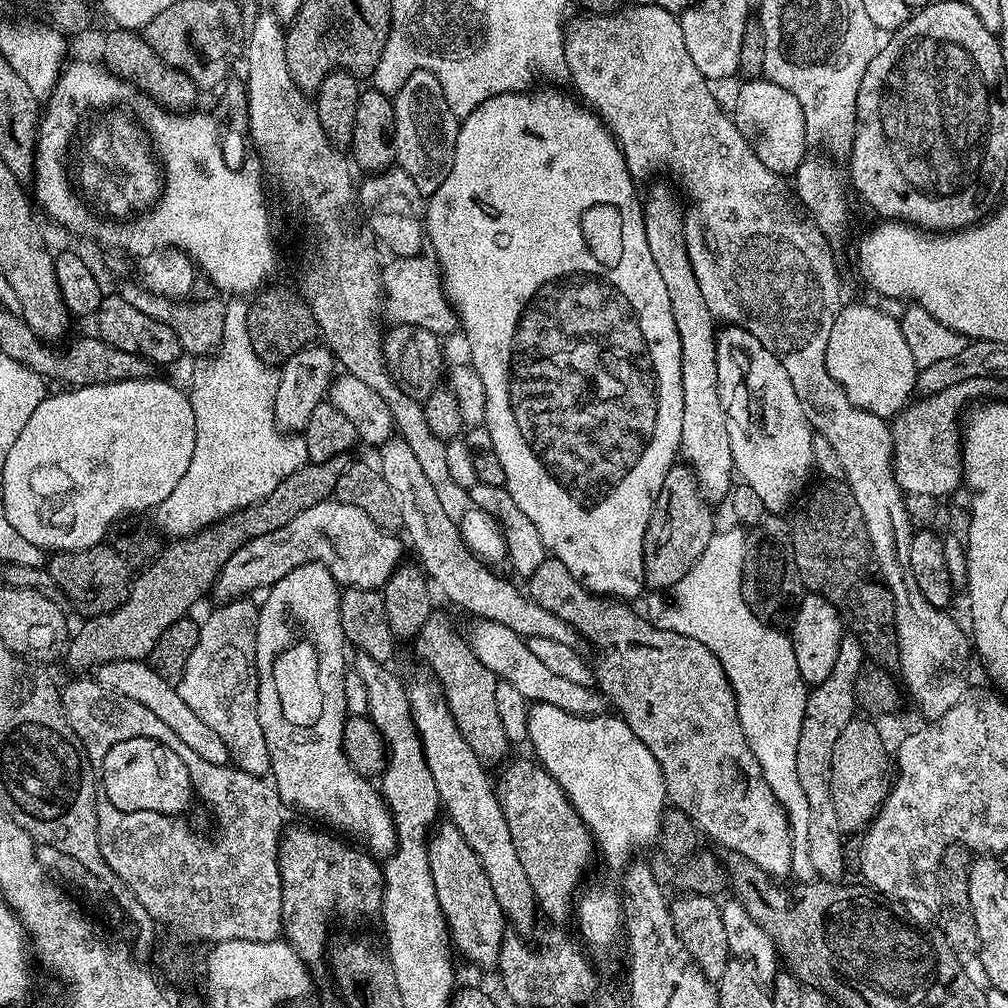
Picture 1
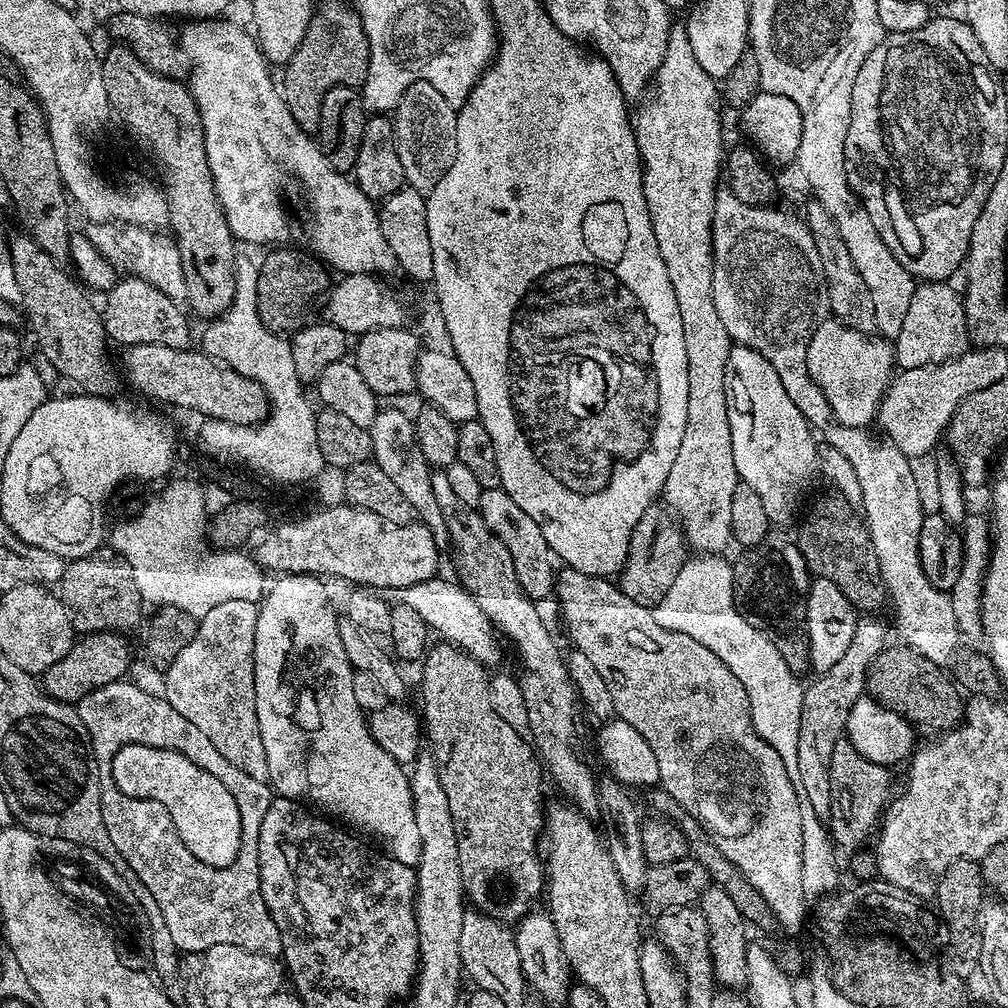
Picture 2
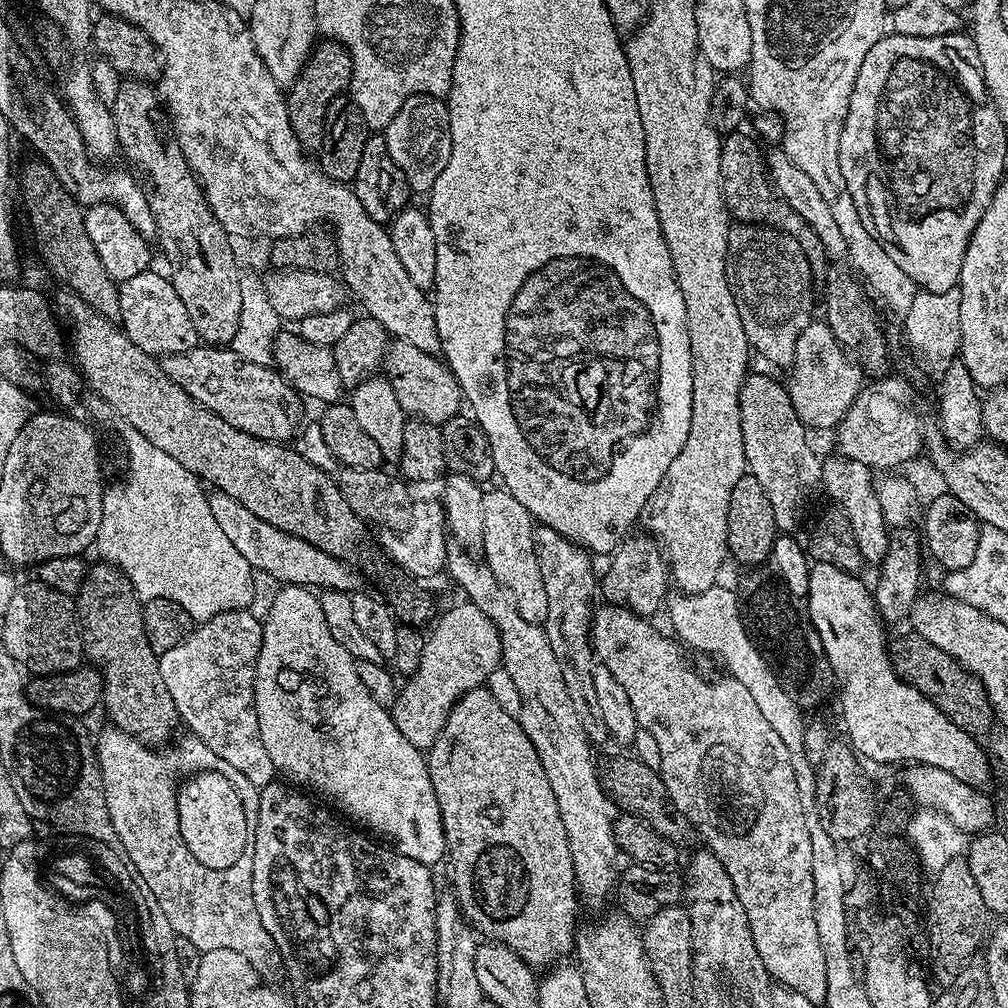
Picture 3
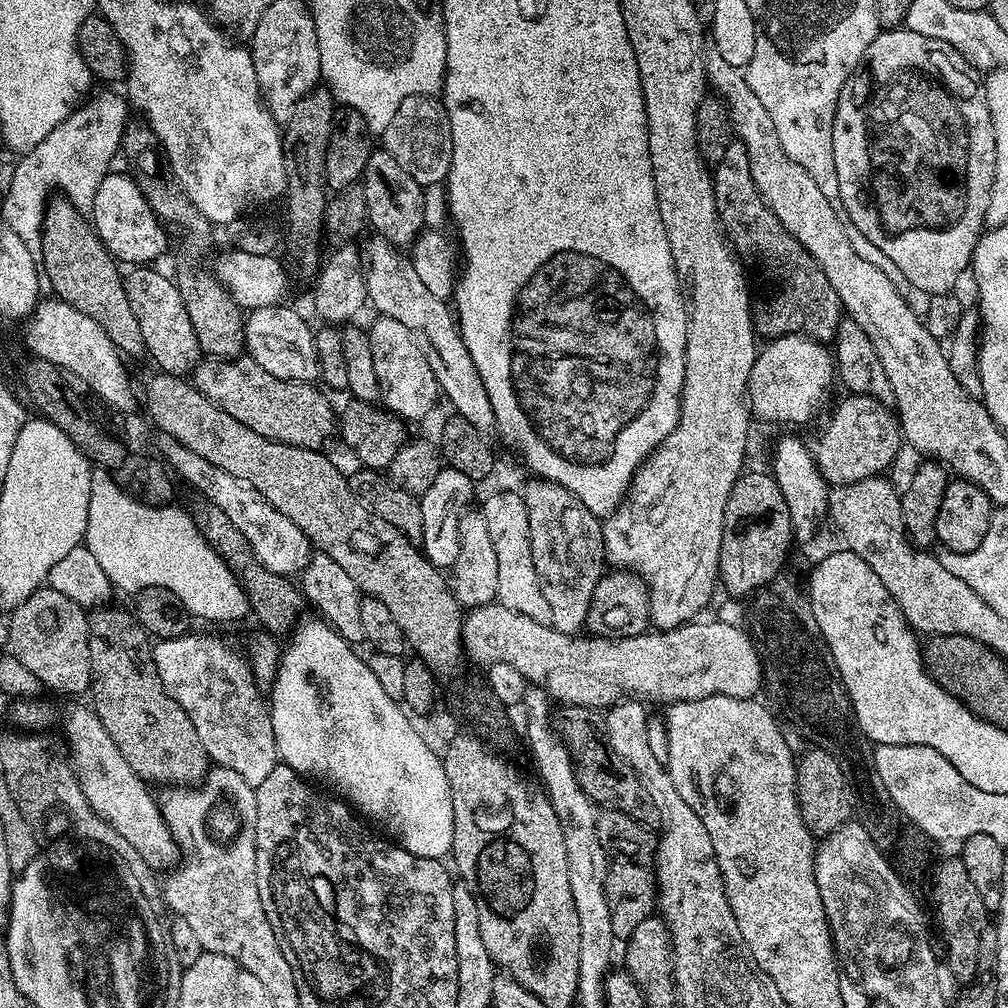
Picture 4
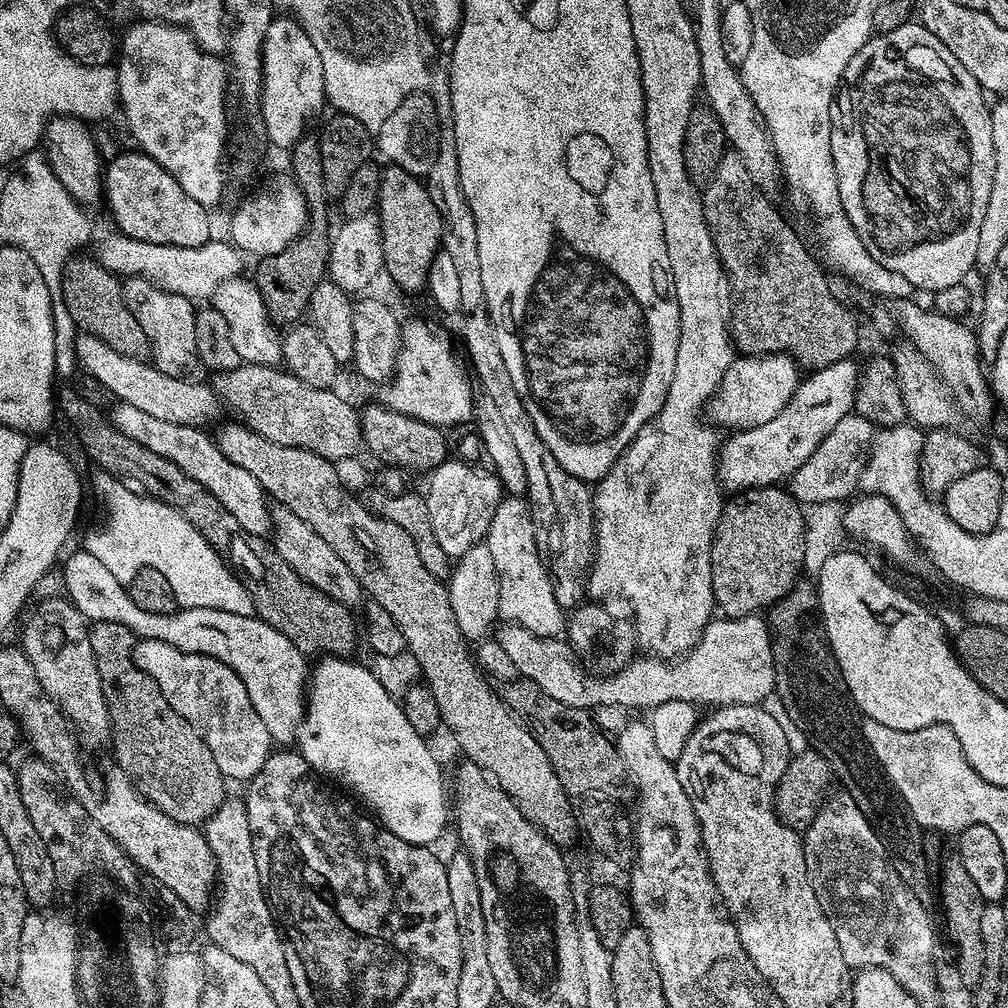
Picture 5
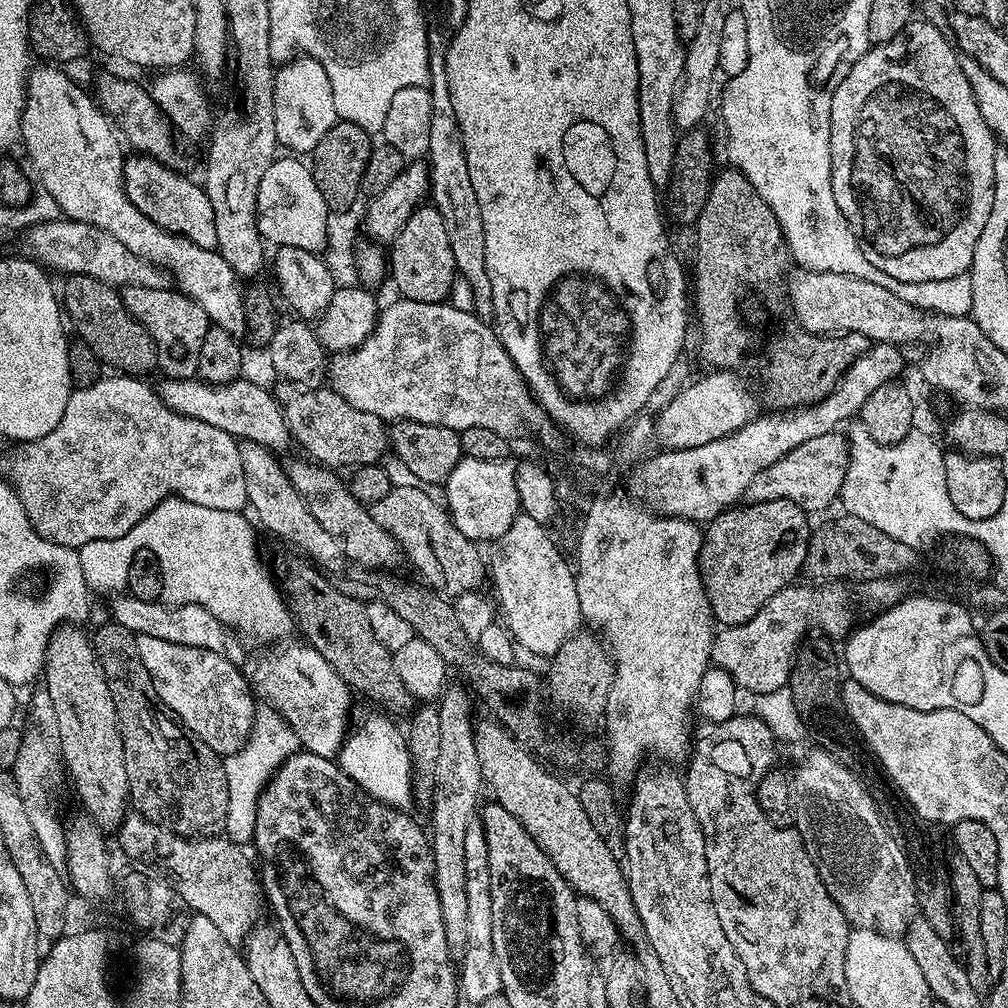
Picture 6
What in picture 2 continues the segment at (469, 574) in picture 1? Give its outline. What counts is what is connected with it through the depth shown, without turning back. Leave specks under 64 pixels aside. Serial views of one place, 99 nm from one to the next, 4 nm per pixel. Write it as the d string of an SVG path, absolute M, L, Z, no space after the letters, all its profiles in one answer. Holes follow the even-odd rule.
M380 410L377 411L376 417L367 430L372 443L372 460L374 463L394 481L394 486L398 486L398 490L402 490L402 495L406 498L406 502L410 502L412 511L418 517L419 523L430 529L437 545L447 545L446 524L442 518L438 502L434 499L434 490L432 489L433 469L425 460L424 453L417 444L413 417L409 414L407 416L404 412Z

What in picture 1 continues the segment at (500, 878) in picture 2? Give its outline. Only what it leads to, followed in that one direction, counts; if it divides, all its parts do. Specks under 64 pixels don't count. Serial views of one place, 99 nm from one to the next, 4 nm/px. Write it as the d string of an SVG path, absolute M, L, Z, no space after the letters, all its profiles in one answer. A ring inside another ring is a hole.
M440 610L433 611L430 618L426 618L426 626L418 630L414 637L416 652L428 663L427 671L431 673L448 704L450 714L466 742L475 750L481 761L503 761L510 751L510 745L506 738L506 730L502 730L502 722L498 718L498 709L494 706L494 690L497 686L497 678L474 654L474 650L468 644L465 633L459 632L452 625L448 616L443 616Z

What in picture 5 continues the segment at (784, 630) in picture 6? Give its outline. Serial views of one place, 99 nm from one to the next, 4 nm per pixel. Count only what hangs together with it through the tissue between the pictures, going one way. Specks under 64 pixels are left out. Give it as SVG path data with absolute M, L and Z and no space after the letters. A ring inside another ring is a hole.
M753 614L751 616L738 616L735 618L713 618L709 620L707 626L704 628L704 633L701 634L699 642L692 647L688 652L683 653L679 658L657 658L652 654L644 654L641 660L632 658L627 661L617 672L611 674L593 674L587 672L578 659L577 653L572 651L572 645L568 643L567 639L557 638L555 636L539 636L538 634L530 634L530 630L526 630L520 624L514 624L511 622L505 623L504 629L500 633L495 633L495 640L500 643L502 650L506 650L506 654L509 655L517 673L523 679L534 682L542 690L546 690L546 694L550 694L550 698L558 698L558 702L562 702L566 706L574 706L575 708L586 708L589 710L597 710L596 708L645 708L645 710L651 710L658 706L661 706L664 702L670 702L671 699L680 699L682 703L692 703L694 705L712 704L708 706L723 706L725 704L760 704L765 700L767 696L773 695L776 690L776 671L774 670L774 654L772 653L772 646L770 643L770 624L767 619L763 620L763 615Z

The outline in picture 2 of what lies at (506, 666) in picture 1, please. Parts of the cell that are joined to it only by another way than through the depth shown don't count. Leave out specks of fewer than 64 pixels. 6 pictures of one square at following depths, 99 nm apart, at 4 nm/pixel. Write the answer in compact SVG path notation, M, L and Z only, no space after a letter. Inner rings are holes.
M433 578L426 582L418 582L405 588L385 588L382 595L385 600L411 606L426 622L433 633L436 632L441 641L455 644L469 652L477 662L485 666L496 666L500 660L500 644L498 633L493 628L490 618L482 614L478 602L455 579L440 580Z

